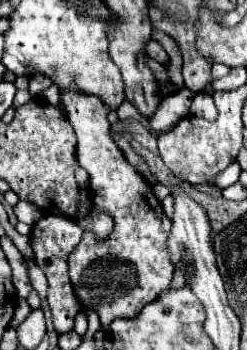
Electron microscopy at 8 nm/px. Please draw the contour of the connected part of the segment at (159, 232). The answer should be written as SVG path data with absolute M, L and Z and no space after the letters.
M75 87L61 91L61 99L67 109L67 119L69 119L71 127L75 129L75 135L79 141L79 145L77 145L79 165L89 173L89 191L91 191L93 205L115 217L115 227L107 241L97 241L95 235L89 231L83 233L81 243L69 255L69 277L71 277L71 283L75 287L75 293L77 293L79 301L83 303L83 307L85 309L95 307L101 317L101 325L109 327L111 321L117 317L139 315L139 311L147 303L153 303L163 291L169 289L169 283L171 283L171 277L175 271L175 267L169 259L169 251L167 251L167 235L171 233L171 221L163 213L161 203L157 203L157 197L153 195L151 185L133 169L133 165L127 163L127 159L119 151L119 147L111 139L111 135L109 135L111 125L107 121L109 111L107 111L107 107L103 107L103 101L95 99L93 95L79 95L79 91L75 91Z

